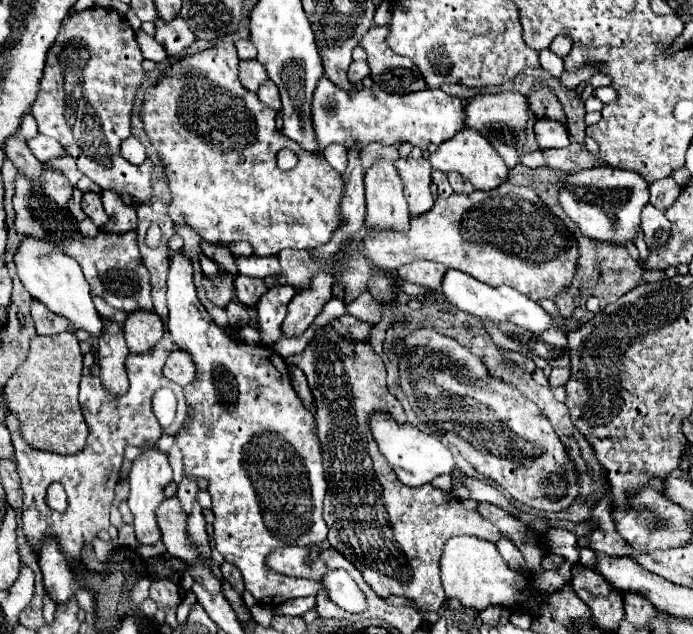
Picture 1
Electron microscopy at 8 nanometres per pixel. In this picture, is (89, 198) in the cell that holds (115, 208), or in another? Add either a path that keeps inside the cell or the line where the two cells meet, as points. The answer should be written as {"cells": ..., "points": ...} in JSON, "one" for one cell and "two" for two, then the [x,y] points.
{"cells":"two","points":[[101,194],[104,210],[106,211],[106,214],[108,214],[109,216],[108,223],[103,227],[103,229]]}

